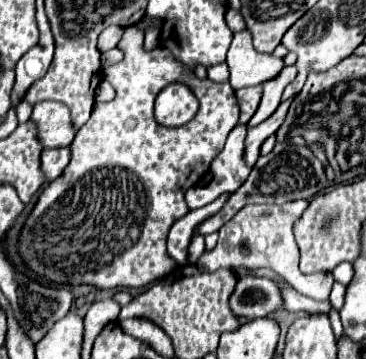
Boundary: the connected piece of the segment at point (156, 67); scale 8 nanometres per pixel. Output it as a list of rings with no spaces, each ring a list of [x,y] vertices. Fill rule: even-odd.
[[[136,27],[124,29],[118,47],[124,51],[124,59],[104,69],[104,77],[116,89],[116,97],[106,103],[94,103],[88,123],[70,143],[70,163],[62,175],[48,183],[38,195],[38,201],[20,231],[18,251],[24,265],[56,285],[92,285],[96,289],[146,287],[168,275],[168,271],[176,267],[166,253],[168,229],[176,219],[190,211],[184,193],[206,177],[210,161],[224,147],[228,133],[238,123],[238,103],[234,89],[228,83],[196,79],[196,75],[180,67],[172,53],[162,47],[144,51],[142,31]],[[172,81],[184,81],[190,85],[200,101],[198,115],[180,127],[164,127],[154,119],[154,99],[158,91]]]

